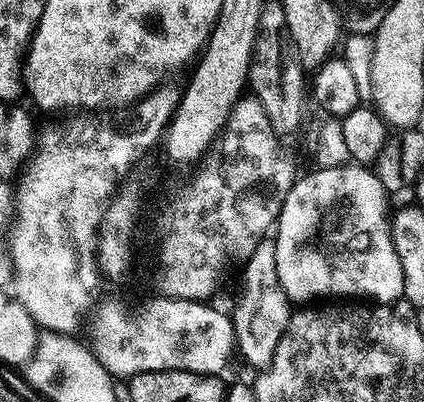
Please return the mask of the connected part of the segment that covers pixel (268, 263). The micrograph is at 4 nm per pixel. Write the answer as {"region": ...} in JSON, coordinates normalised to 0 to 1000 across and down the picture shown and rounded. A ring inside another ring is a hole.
{"region":[[[649,590],[616,592],[594,629],[585,634],[575,659],[580,659],[575,726],[557,761],[557,774],[545,774],[542,789],[547,811],[557,818],[564,888],[575,888],[578,905],[597,910],[604,925],[618,925],[637,905],[646,871],[665,846],[665,826],[675,826],[679,799],[693,779],[693,761],[682,751],[675,726],[665,726],[665,706],[656,706]]]}

